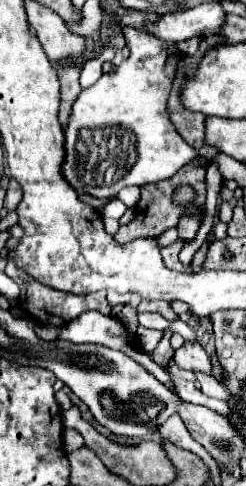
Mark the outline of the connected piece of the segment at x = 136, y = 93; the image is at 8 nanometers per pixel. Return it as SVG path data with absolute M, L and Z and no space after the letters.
M120 26L130 56L112 72L102 74L102 78L80 92L74 102L70 124L64 130L66 136L66 158L64 158L64 178L72 182L76 192L92 194L96 198L114 198L126 186L144 186L150 182L160 182L172 178L178 168L188 164L196 150L192 150L184 138L180 138L168 114L170 86L176 74L179 52L176 44L160 42L146 32L132 26Z

